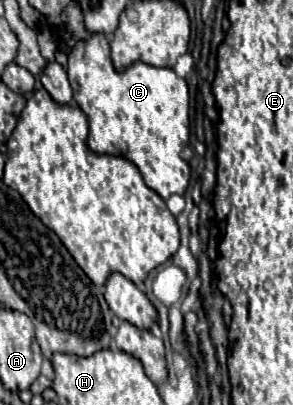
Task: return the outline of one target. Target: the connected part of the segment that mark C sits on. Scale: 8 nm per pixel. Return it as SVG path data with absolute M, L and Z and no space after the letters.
M90 35L86 43L78 43L68 57L68 79L74 89L74 101L88 117L90 133L88 147L96 153L122 155L138 167L144 183L156 191L164 201L172 195L184 195L190 181L190 167L180 157L182 149L188 145L188 85L168 67L152 67L136 61L128 71L116 73L110 61L110 45L104 35Z

